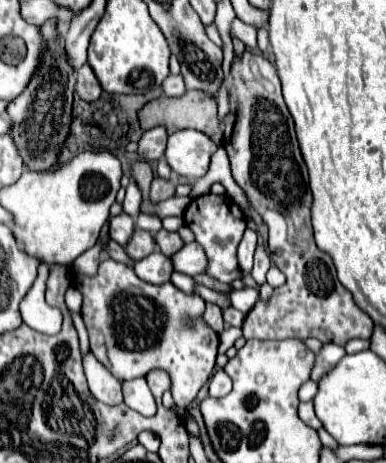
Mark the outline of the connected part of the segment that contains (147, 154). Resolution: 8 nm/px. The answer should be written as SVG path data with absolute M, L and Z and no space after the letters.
M163 126L143 132L139 140L139 156L143 160L159 160L167 148L167 130Z

